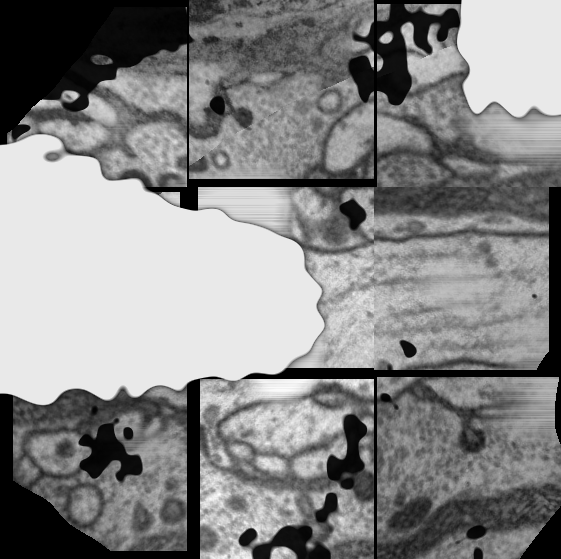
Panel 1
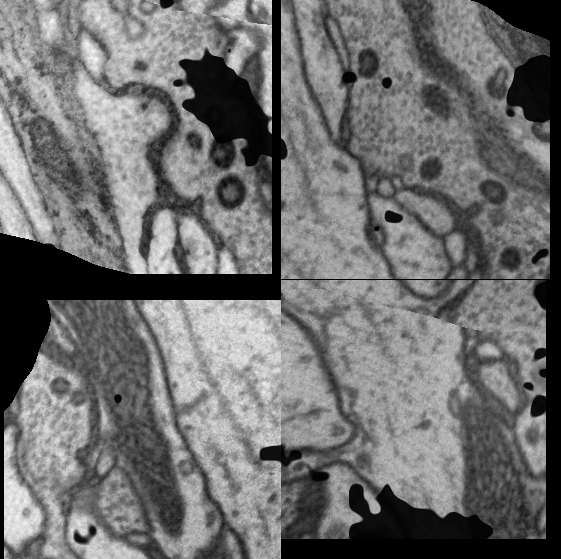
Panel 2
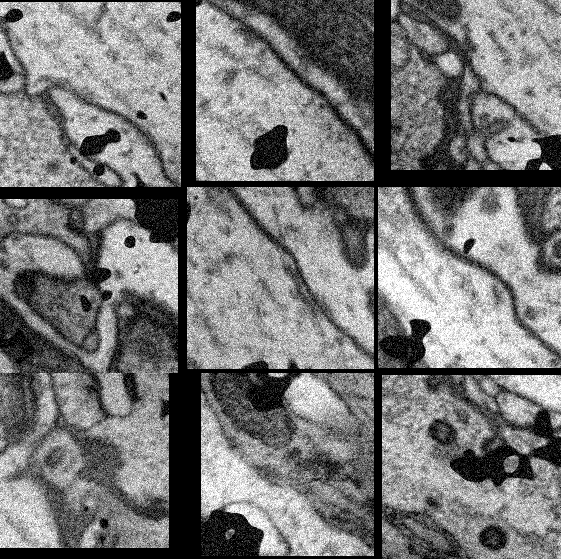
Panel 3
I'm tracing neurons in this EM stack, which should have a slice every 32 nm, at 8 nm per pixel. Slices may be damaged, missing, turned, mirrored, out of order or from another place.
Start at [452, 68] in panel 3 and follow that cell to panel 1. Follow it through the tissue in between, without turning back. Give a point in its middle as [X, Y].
[155, 426]

